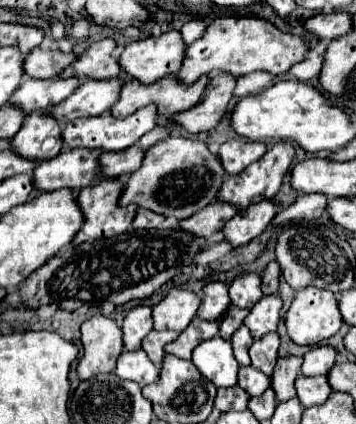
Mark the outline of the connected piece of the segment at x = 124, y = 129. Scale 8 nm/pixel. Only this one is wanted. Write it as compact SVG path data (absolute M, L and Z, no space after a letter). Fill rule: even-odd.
M148 105L148 107L142 107L136 113L128 115L126 119L116 119L110 113L102 113L98 117L74 119L64 127L62 141L64 141L64 147L68 147L68 149L84 147L84 149L100 149L100 151L122 151L122 149L134 145L150 129L154 129L156 127L156 117L158 117L156 107Z

